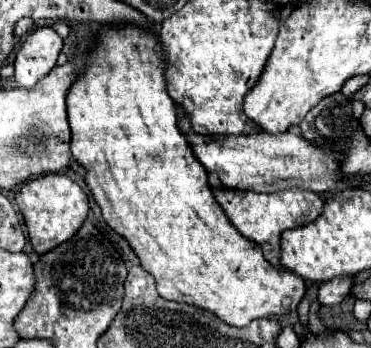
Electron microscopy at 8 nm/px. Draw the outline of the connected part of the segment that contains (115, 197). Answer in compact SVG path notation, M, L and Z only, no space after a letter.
M134 25L102 31L90 55L88 69L72 85L66 103L72 129L72 155L88 169L86 185L100 205L104 221L128 239L142 267L156 279L160 297L202 307L234 327L246 327L260 317L296 311L306 293L304 279L294 273L292 279L286 279L288 270L276 271L264 259L262 249L242 237L224 217L208 185L206 169L196 161L186 137L176 127L176 103L170 99L164 83L162 45L150 31Z

